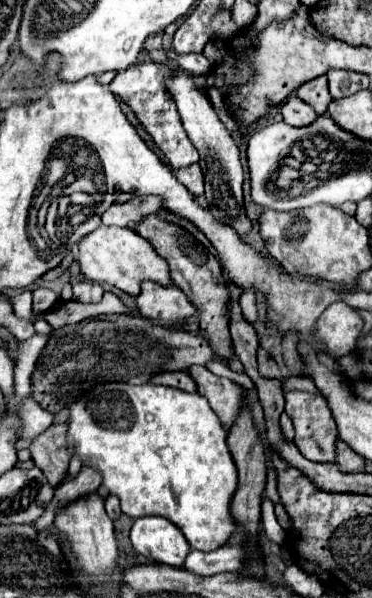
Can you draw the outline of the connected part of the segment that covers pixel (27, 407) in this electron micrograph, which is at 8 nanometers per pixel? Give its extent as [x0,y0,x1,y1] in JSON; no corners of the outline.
[19,397,53,441]

